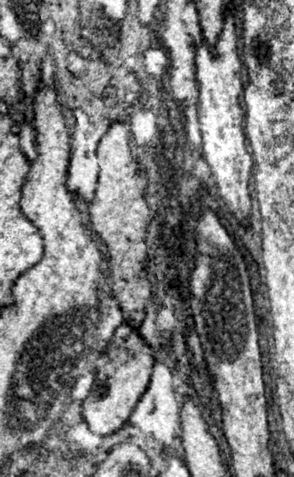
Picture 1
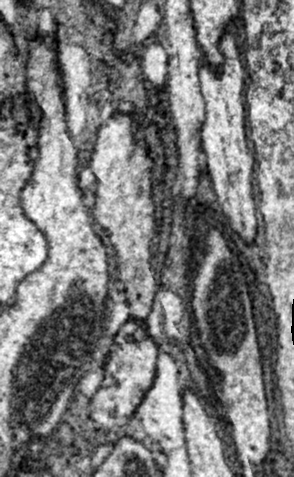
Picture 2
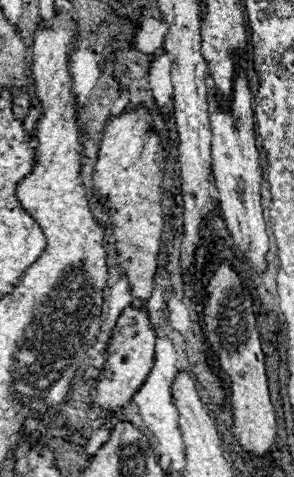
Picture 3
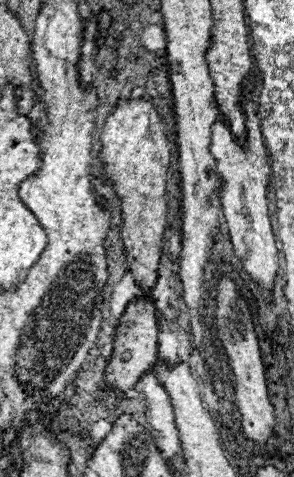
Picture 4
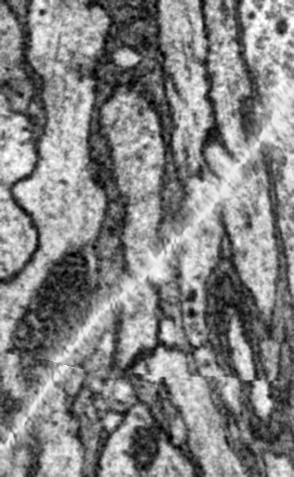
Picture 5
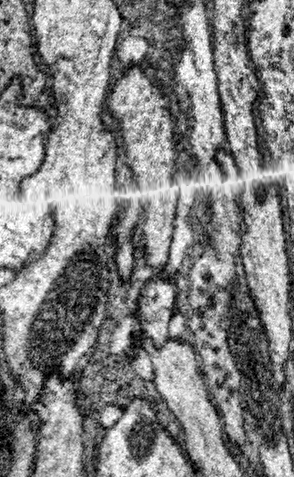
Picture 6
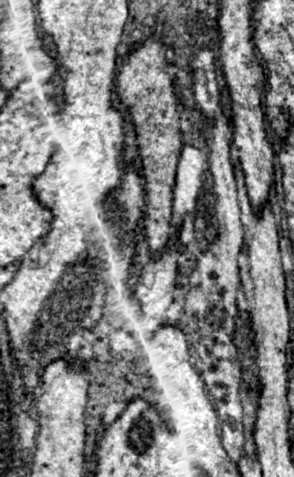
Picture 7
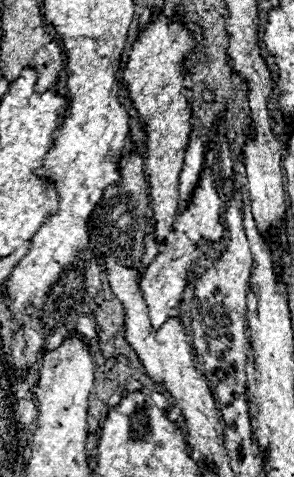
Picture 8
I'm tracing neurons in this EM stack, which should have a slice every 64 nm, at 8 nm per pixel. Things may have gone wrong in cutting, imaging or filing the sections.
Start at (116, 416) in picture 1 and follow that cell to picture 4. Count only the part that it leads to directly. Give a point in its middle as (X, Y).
(136, 346)

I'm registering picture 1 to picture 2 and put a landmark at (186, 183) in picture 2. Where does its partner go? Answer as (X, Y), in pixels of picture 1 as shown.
(188, 185)

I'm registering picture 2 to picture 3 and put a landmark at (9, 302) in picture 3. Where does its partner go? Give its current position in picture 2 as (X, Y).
(13, 310)

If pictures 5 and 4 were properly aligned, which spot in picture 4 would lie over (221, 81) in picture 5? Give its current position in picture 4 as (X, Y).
(230, 79)

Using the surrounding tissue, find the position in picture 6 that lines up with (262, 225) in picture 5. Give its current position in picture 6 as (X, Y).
(271, 229)

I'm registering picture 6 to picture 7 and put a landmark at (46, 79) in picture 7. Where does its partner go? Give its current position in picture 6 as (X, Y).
(45, 83)

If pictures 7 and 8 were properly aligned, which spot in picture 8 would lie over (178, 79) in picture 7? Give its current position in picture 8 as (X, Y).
(180, 84)

